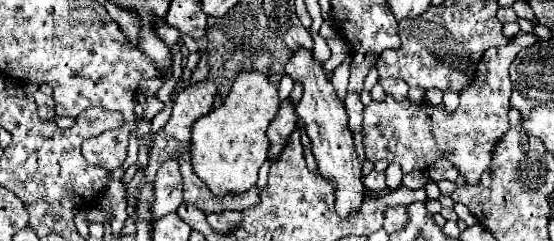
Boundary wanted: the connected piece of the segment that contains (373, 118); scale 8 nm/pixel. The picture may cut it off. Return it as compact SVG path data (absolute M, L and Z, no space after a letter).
M518 32L506 46L490 48L476 64L476 80L460 92L460 104L454 112L448 112L444 104L414 104L410 100L396 102L386 96L384 102L372 102L364 108L364 150L366 160L378 162L398 162L402 172L424 172L436 160L450 160L468 184L476 184L480 174L490 166L492 146L508 130L508 110L510 110L510 74L508 68L516 54L534 44L536 36L528 32Z

